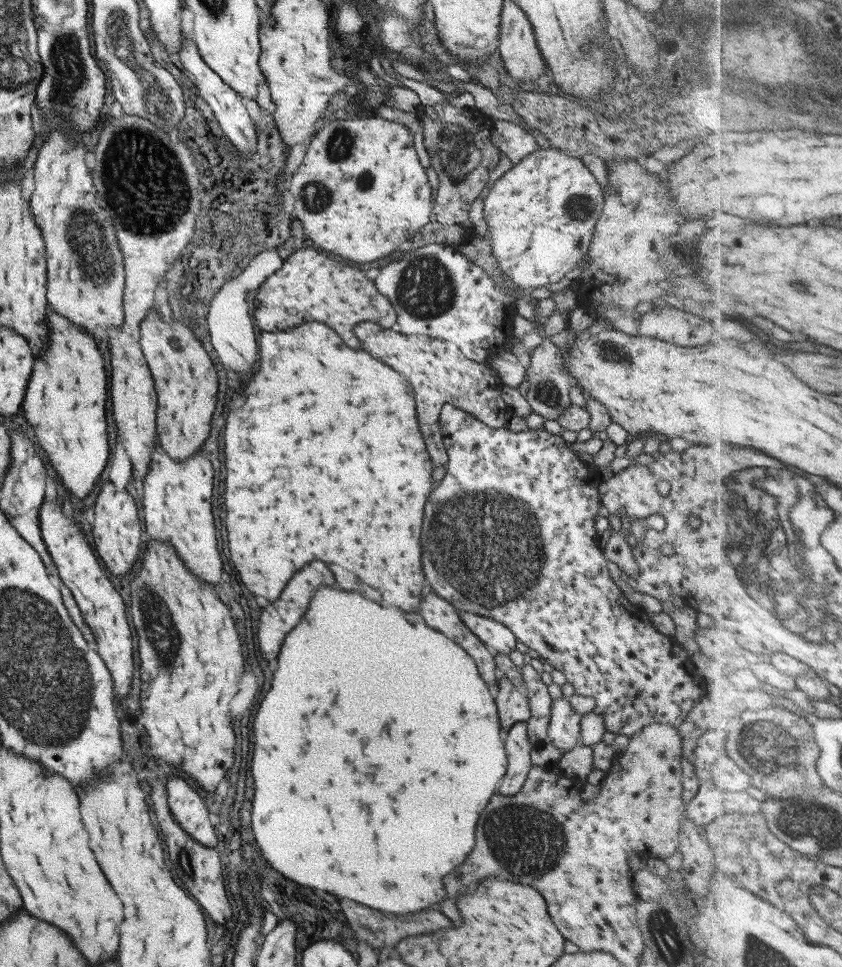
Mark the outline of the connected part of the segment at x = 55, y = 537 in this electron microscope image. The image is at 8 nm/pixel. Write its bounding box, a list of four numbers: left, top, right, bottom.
[39,500,134,702]

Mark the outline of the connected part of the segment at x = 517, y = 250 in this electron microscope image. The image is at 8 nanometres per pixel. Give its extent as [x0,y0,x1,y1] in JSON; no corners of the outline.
[483,147,605,291]

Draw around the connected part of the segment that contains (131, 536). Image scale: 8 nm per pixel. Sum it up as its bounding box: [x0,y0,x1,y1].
[92,481,142,577]

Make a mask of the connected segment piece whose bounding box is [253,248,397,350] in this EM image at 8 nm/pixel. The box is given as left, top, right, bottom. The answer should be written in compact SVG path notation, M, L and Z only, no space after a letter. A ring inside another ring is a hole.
M300 248L284 260L284 266L267 278L255 296L253 310L256 322L262 331L284 330L302 322L324 322L340 334L350 348L362 348L354 336L354 326L362 320L374 322L385 329L395 328L397 314L376 286L364 276L362 270L338 264L312 248ZM374 298L374 306L372 306Z

